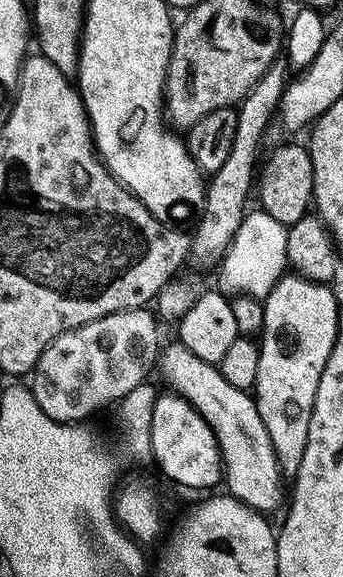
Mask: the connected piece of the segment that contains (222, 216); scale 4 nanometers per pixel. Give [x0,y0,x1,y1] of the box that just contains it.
[191,59,289,268]

